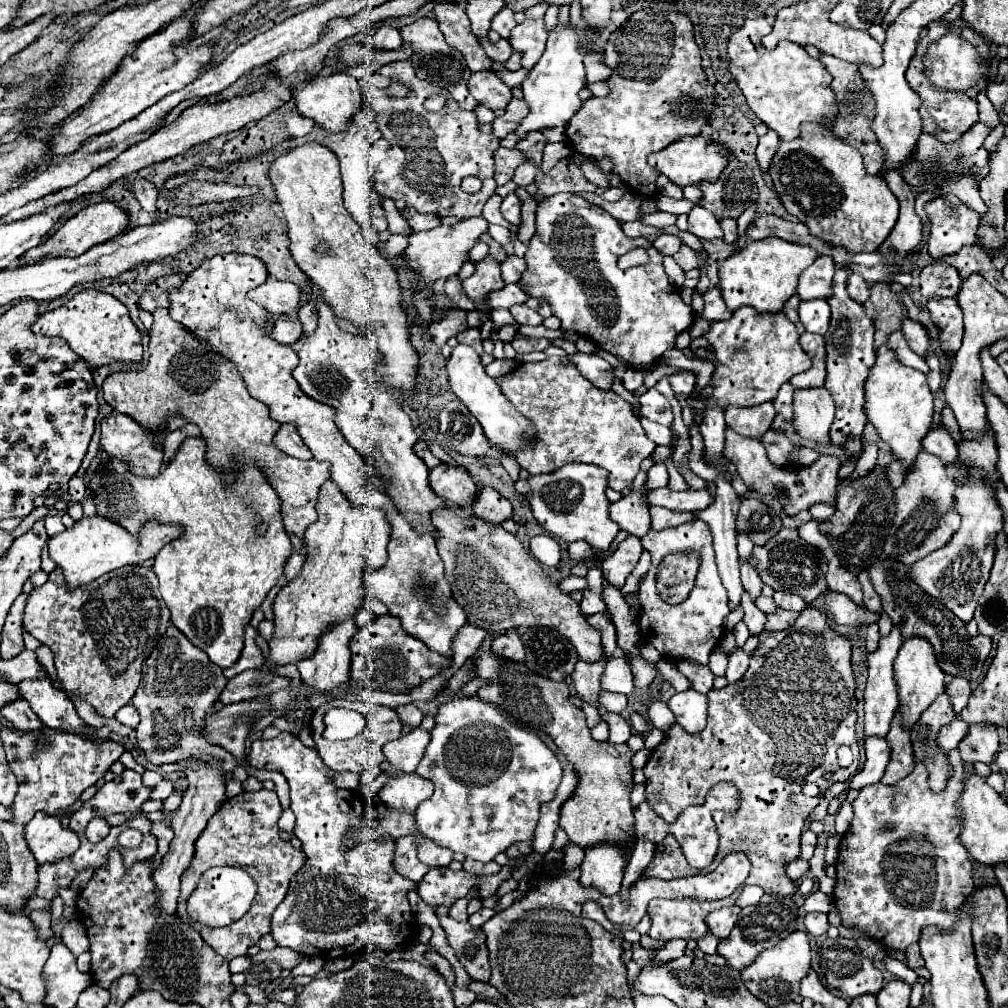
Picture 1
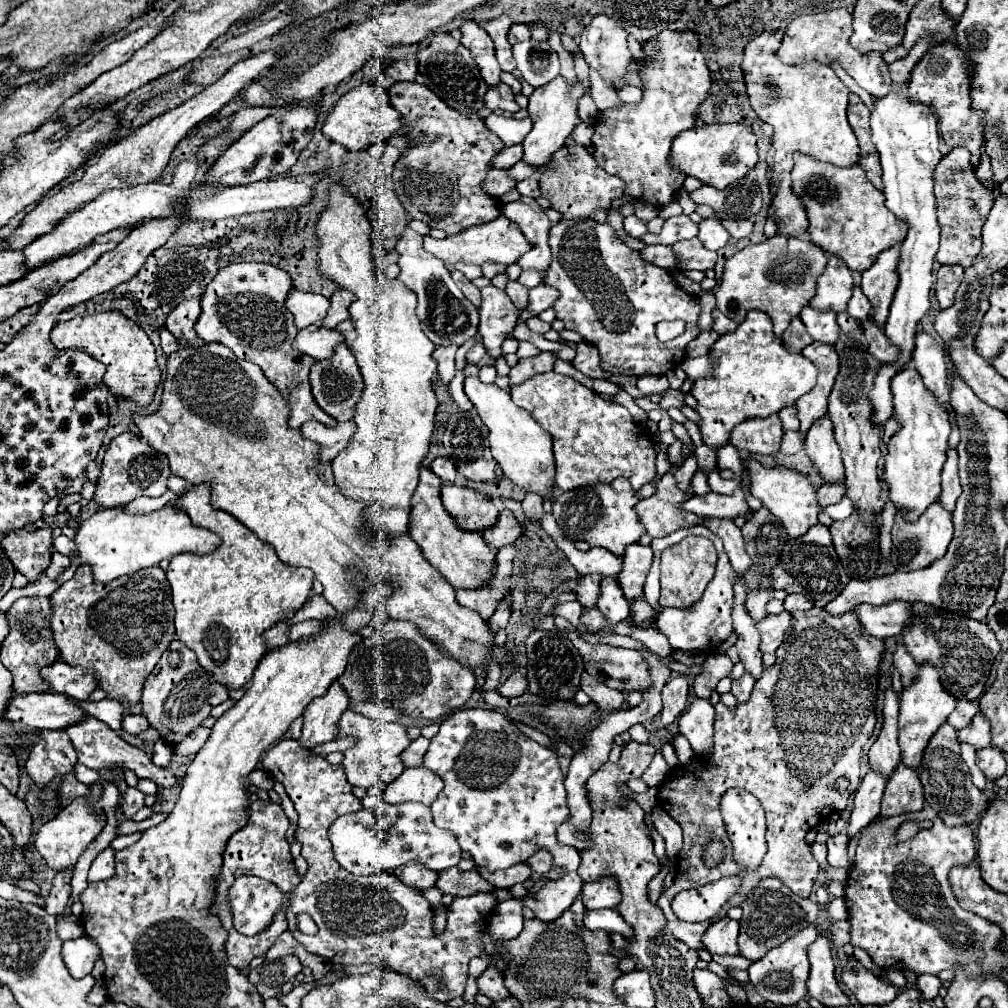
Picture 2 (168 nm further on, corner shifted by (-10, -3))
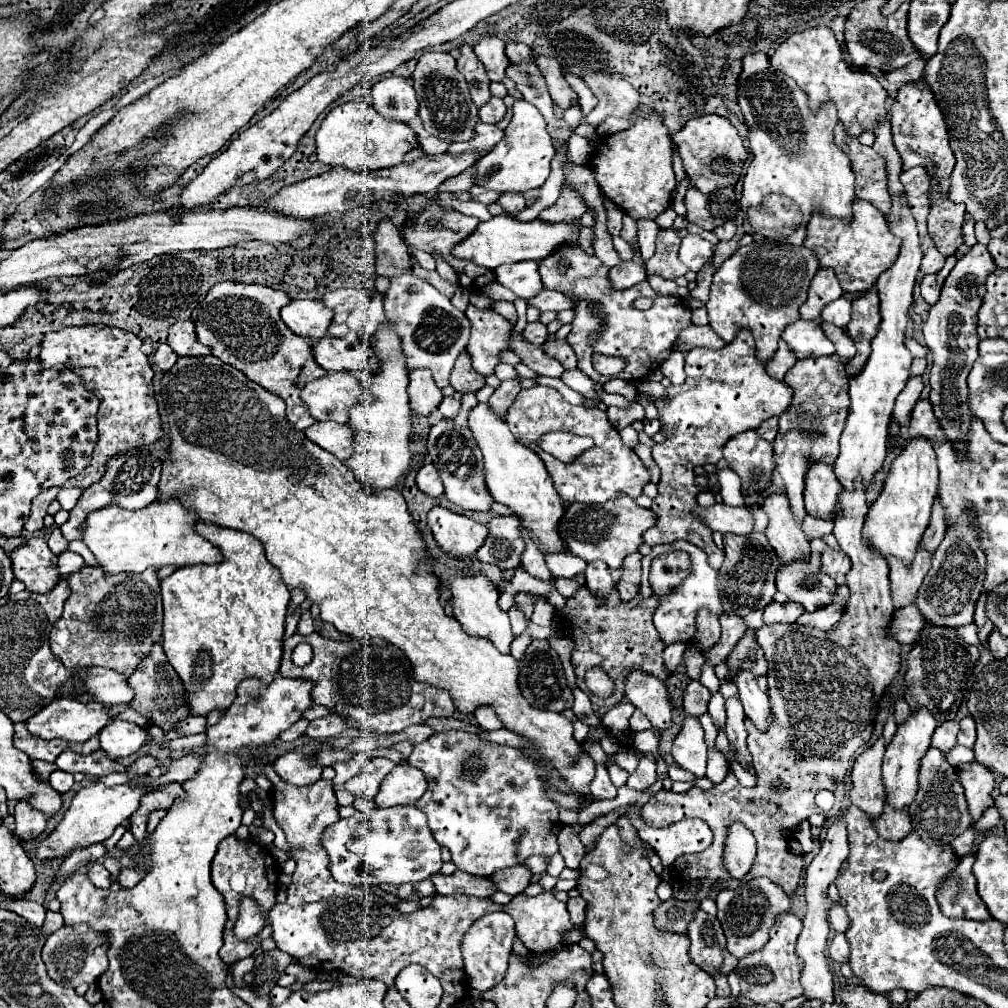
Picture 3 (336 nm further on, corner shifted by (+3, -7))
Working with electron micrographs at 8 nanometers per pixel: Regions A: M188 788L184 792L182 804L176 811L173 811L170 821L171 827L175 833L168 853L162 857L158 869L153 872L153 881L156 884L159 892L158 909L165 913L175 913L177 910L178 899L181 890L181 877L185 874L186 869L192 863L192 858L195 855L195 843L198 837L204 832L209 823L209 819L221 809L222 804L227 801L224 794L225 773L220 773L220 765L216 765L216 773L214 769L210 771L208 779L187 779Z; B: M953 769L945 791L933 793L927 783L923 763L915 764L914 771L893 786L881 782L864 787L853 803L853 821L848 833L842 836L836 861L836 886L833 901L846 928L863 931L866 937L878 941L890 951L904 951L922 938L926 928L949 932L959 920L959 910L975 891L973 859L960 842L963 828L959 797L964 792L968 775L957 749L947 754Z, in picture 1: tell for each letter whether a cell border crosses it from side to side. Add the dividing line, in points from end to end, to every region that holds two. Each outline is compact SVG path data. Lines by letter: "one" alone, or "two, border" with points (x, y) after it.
A: one
B: one

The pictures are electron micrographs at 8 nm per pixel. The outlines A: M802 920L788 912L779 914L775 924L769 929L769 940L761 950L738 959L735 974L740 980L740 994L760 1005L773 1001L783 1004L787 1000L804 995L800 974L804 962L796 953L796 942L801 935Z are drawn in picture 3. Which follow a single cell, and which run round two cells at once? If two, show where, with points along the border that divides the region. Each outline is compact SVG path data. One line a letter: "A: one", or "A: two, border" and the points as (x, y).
A: one

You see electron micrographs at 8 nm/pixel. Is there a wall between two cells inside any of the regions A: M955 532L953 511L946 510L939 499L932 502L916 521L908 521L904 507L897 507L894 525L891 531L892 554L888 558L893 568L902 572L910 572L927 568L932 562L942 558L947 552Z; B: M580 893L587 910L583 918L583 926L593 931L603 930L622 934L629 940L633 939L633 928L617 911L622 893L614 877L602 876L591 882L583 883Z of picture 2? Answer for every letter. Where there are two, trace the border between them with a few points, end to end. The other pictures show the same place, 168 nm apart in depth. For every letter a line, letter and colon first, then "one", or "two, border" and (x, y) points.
A: one
B: two, border (616, 909), (605, 907), (587, 911)

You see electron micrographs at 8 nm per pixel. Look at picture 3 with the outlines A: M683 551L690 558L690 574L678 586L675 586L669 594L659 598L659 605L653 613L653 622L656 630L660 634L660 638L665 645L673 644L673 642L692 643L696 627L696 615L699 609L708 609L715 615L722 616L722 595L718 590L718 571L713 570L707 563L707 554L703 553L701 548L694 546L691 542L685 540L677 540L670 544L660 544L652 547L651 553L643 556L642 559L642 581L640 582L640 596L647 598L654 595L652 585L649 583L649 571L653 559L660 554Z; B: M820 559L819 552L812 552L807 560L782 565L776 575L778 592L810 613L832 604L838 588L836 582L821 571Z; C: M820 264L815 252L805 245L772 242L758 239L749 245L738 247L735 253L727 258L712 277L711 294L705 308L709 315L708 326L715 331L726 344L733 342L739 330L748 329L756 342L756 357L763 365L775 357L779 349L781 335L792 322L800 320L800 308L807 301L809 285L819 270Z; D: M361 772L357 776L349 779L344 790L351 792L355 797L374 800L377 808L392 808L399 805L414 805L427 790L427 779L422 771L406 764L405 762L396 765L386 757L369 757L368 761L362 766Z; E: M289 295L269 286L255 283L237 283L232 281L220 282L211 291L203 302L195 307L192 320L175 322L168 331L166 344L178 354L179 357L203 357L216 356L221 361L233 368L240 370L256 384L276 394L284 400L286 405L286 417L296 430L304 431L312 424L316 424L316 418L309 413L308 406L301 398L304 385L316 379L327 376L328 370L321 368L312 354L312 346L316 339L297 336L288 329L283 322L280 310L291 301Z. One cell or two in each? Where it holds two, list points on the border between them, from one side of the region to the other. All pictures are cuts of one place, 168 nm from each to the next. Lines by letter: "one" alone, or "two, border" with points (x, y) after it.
A: one
B: one
C: one
D: two, border (395, 764), (382, 779), (374, 799)
E: two, border (192, 320), (196, 339), (206, 345), (212, 354)

